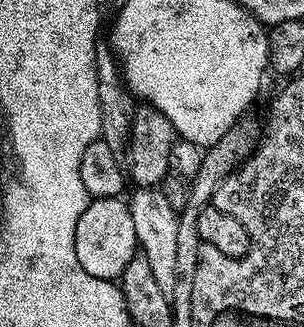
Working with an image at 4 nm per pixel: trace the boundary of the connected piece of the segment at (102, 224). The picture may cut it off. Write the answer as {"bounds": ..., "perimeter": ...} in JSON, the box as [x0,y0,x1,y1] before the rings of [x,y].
{"bounds":[75,197,137,280],"perimeter":[[[122,197],[91,198],[85,212],[81,212],[77,220],[75,251],[81,268],[85,268],[89,276],[108,280],[115,280],[122,276],[129,260],[133,260],[137,252],[130,205]]]}

